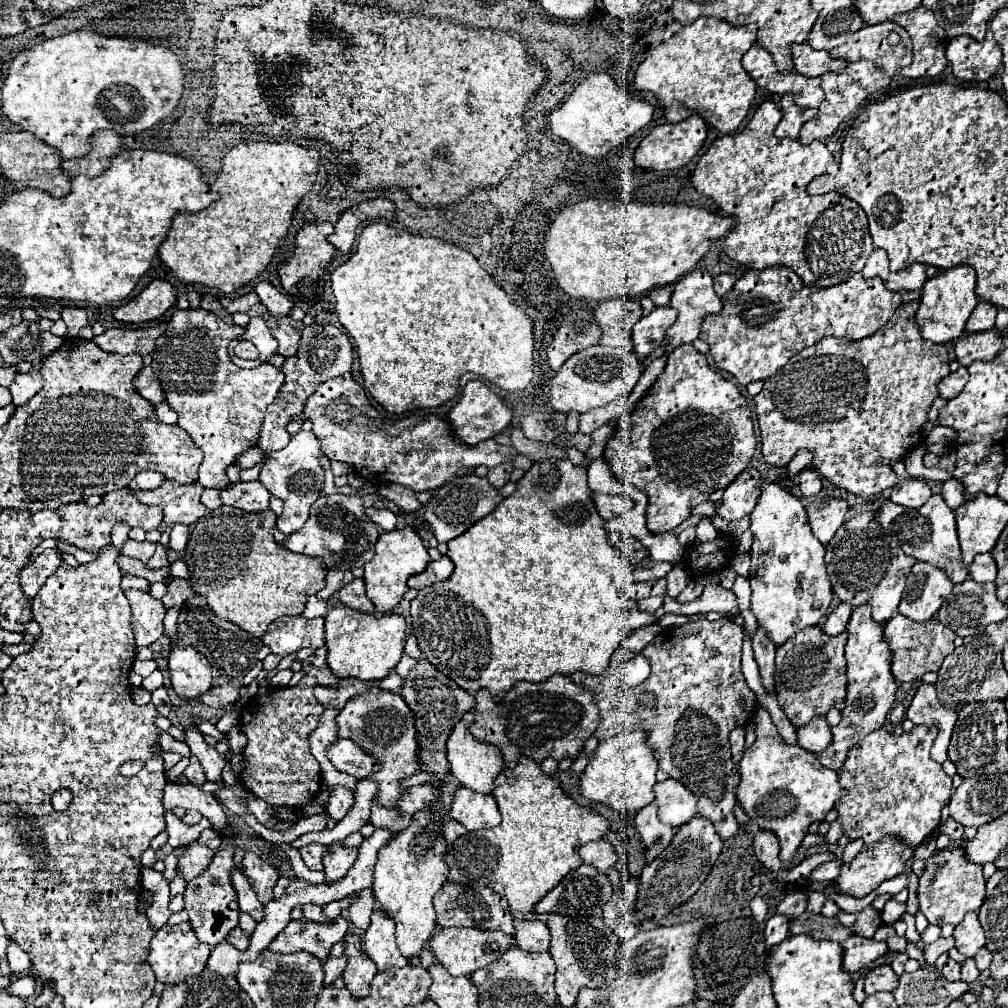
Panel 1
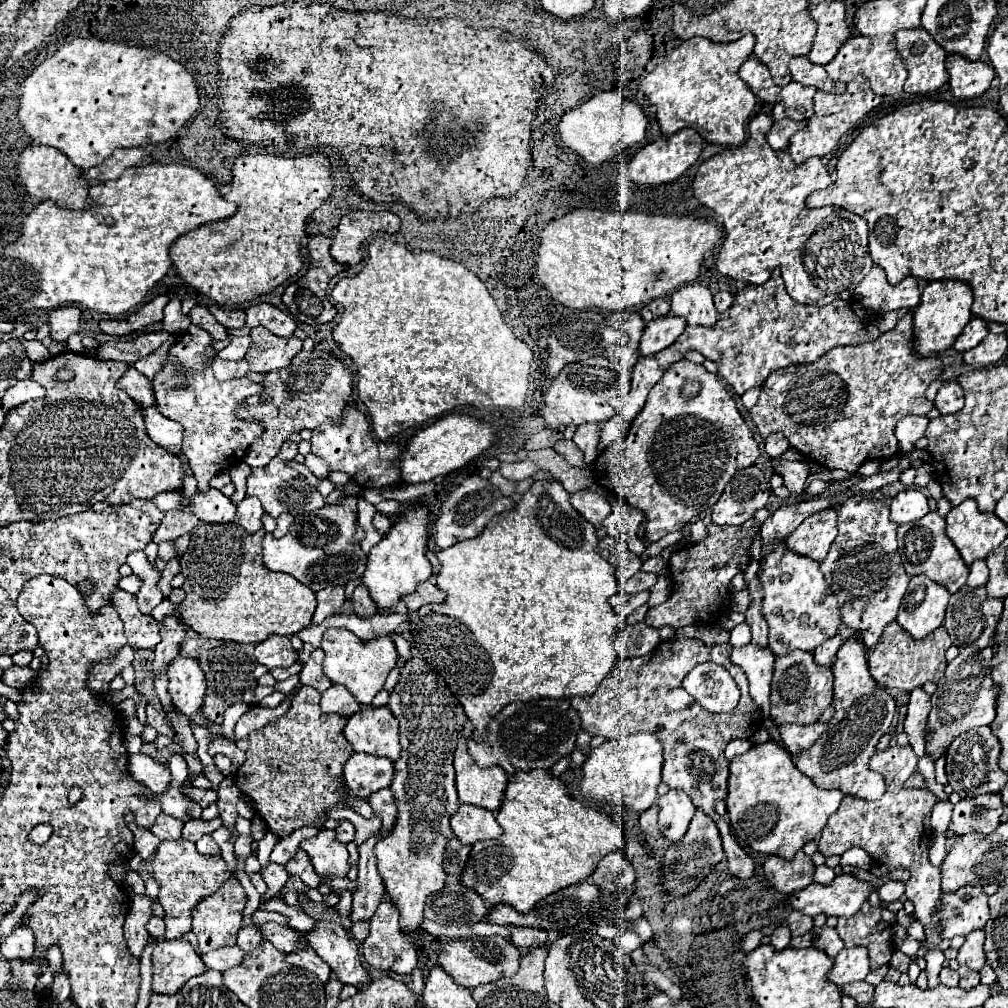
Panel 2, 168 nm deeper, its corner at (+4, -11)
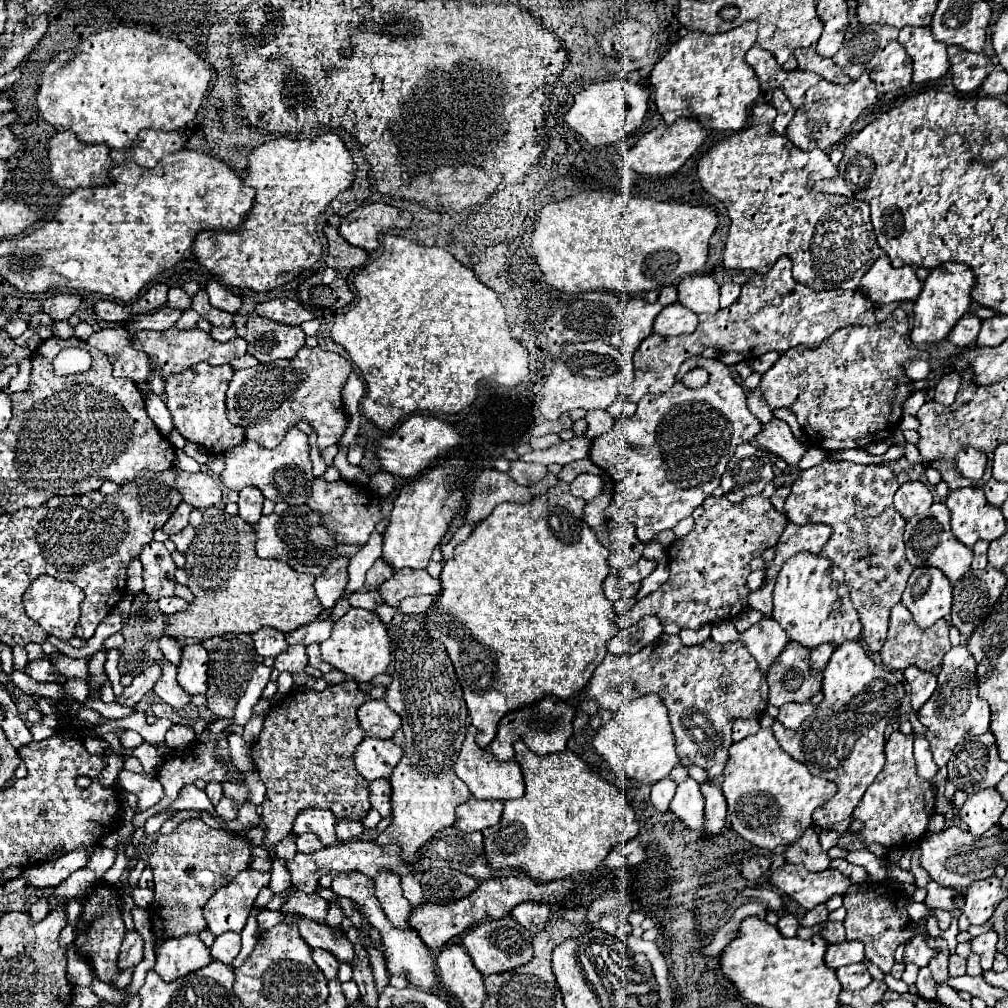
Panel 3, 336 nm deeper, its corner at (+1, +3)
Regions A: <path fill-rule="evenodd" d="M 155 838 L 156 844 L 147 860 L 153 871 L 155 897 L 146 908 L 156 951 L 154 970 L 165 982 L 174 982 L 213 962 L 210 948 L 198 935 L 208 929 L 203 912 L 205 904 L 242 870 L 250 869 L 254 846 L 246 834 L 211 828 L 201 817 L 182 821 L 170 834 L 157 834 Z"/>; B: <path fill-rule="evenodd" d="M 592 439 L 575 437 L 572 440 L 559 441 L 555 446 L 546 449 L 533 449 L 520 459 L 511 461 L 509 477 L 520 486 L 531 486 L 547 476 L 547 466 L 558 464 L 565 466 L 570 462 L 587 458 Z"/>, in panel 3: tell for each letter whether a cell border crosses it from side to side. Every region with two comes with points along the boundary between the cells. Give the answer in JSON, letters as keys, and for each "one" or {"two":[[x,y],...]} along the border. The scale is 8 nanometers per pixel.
{"A":{"two":[[197,934],[187,933],[170,937],[155,950]]},"B":{"two":[[520,459],[540,463],[546,467]]}}

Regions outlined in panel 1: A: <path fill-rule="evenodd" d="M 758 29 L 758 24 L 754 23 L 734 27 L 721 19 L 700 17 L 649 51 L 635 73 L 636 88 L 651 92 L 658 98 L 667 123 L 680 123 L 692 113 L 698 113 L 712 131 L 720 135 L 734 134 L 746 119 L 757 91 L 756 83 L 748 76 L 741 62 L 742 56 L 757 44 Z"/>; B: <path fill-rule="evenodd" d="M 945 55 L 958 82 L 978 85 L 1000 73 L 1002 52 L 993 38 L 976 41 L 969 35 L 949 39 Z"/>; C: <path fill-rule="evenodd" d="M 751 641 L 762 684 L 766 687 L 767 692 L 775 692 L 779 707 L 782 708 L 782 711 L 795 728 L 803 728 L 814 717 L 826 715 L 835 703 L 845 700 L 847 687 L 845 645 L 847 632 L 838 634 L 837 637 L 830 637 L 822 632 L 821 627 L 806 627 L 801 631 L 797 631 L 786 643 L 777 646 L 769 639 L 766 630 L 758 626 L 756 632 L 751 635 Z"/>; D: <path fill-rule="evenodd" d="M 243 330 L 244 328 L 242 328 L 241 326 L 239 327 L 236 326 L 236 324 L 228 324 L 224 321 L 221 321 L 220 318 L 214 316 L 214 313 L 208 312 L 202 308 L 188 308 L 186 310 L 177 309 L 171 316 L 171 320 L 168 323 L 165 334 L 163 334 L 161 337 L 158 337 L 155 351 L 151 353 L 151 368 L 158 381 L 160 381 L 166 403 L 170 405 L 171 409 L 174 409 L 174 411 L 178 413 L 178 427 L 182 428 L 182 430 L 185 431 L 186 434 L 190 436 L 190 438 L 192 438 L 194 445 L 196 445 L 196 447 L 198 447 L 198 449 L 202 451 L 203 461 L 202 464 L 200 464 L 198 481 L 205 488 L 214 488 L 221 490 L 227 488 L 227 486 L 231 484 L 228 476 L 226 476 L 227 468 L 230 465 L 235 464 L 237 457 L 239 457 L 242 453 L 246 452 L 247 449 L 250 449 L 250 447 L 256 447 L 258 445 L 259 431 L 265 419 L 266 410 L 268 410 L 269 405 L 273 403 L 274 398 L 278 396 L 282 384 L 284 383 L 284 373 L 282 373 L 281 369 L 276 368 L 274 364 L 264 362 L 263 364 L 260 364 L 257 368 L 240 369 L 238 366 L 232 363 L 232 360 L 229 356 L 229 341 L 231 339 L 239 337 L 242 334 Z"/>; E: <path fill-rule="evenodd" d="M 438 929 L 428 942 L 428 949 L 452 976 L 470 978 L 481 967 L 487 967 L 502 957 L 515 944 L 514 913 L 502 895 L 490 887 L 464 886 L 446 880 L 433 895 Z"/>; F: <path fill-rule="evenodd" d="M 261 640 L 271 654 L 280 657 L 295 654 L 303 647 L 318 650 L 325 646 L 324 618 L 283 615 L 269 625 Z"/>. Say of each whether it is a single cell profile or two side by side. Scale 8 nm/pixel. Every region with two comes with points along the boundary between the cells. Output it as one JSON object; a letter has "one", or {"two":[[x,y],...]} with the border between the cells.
{"A":"one","B":"one","C":{"two":[[777,646],[774,656],[773,673],[775,691]]},"D":"one","E":{"two":[[438,928],[473,926],[490,930],[501,930],[512,936]]},"F":"one"}

